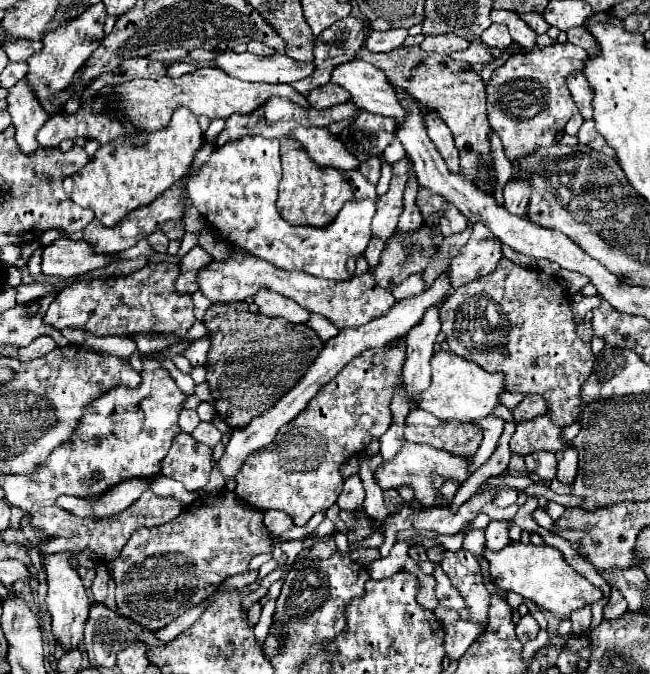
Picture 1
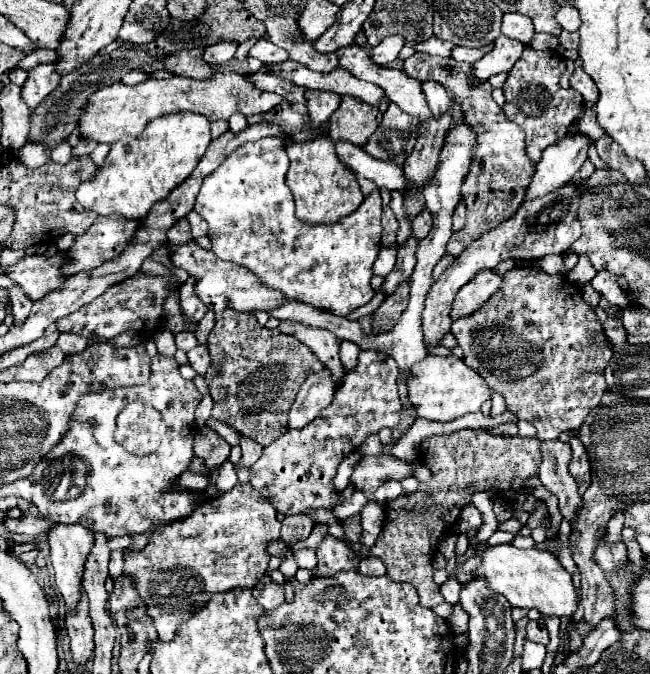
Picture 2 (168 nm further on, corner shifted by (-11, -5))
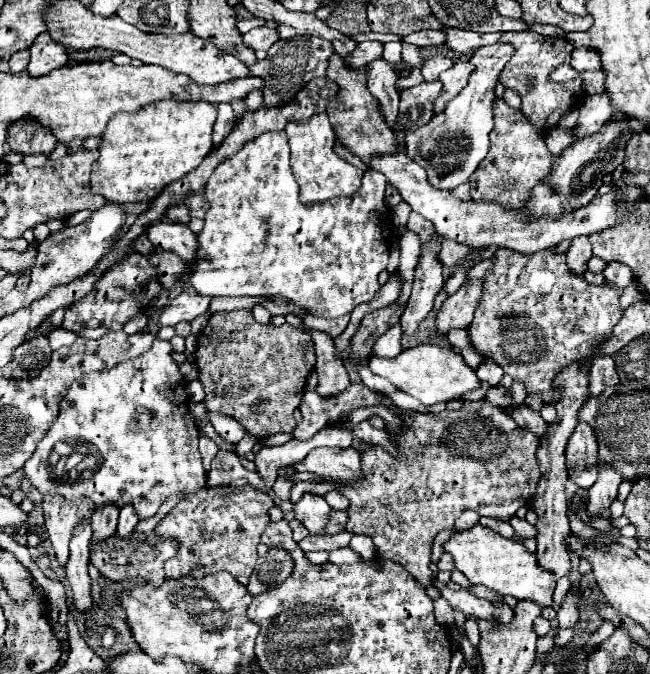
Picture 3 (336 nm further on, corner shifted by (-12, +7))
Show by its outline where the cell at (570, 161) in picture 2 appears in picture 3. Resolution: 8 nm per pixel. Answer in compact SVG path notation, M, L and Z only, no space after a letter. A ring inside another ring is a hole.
M604 92L604 94L586 96L584 102L580 104L578 112L580 112L580 118L578 118L578 128L576 128L576 138L584 138L584 136L604 128L604 124L614 114L614 106L612 106L608 94Z

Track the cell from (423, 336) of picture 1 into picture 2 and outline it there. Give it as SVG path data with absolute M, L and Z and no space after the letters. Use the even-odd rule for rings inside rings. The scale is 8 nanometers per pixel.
M567 184L551 196L543 196L539 200L529 200L527 204L521 204L521 208L503 224L497 228L485 232L479 240L469 244L459 258L455 258L453 266L441 274L441 278L431 286L425 310L423 310L423 332L425 332L425 346L439 346L441 338L449 332L453 318L451 318L451 304L455 300L455 294L461 286L465 286L475 272L481 268L495 268L501 260L517 258L517 260L537 260L547 254L565 254L571 244L581 236L581 226L577 220L577 192L573 184Z

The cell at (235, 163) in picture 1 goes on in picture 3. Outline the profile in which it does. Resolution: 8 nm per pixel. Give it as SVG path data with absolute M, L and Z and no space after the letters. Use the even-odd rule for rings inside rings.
M264 132L262 136L258 136L256 140L246 142L234 156L222 160L216 170L212 172L212 176L208 178L206 184L206 198L210 202L210 210L204 216L204 228L196 234L198 240L198 254L192 262L184 262L180 260L180 256L172 254L172 252L164 252L164 250L154 250L152 256L148 258L150 264L156 268L158 272L158 282L170 290L176 282L186 282L190 280L190 274L194 272L210 272L210 270L230 270L230 278L224 278L224 284L218 286L218 294L202 294L202 296L264 296L264 298L272 298L272 296L280 296L280 298L288 298L288 302L294 302L296 306L300 306L302 310L320 316L320 318L340 318L344 314L350 314L358 304L362 302L370 302L374 298L374 294L380 290L378 284L378 274L382 270L386 270L388 264L389 238L392 234L392 214L388 210L388 206L384 204L384 188L386 188L386 180L380 172L376 170L366 170L364 178L362 178L362 186L352 194L352 196L336 196L332 200L324 200L320 204L300 204L298 200L298 184L292 176L290 170L290 148L288 148L288 140L286 140L286 132Z

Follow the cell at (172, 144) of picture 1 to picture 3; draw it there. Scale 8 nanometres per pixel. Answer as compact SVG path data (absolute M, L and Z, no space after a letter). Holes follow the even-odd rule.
M160 100L136 112L112 116L98 146L100 158L92 166L92 192L102 194L114 204L148 202L156 198L168 184L198 168L212 150L214 120L214 104L178 100Z

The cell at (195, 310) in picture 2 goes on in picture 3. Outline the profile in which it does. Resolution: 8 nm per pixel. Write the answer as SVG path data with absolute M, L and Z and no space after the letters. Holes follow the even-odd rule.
M182 292L160 314L158 326L176 326L182 320L192 322L196 316L200 316L208 310L208 304L210 304L210 300L204 296L196 296L196 292Z

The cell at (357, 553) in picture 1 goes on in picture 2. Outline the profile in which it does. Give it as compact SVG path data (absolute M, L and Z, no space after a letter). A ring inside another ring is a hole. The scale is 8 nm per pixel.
M459 430L447 436L431 436L423 440L421 444L421 460L423 464L433 472L433 478L427 484L419 484L415 492L403 492L399 498L395 498L385 508L385 526L381 536L377 538L375 546L371 548L371 554L379 558L387 566L387 576L395 582L409 582L417 588L421 604L425 608L433 608L437 604L443 604L445 598L439 590L439 584L433 582L433 566L431 558L437 550L439 538L447 532L447 528L459 518L461 508L469 504L469 498L473 492L487 490L491 486L499 488L499 493L505 500L512 502L517 498L525 478L537 476L541 464L541 440L539 438L521 438L521 436L491 436L483 430ZM467 456L473 460L473 464L467 464Z

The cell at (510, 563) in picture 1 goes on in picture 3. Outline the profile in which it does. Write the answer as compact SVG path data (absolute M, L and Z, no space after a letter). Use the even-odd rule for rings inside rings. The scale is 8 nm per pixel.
M474 524L468 530L454 530L448 542L442 544L444 552L454 558L456 570L460 570L472 584L482 584L486 588L496 590L500 596L514 596L518 600L532 600L540 606L552 606L554 578L550 572L542 570L536 564L536 556L526 552L520 542L508 540L498 532L484 528L482 524Z

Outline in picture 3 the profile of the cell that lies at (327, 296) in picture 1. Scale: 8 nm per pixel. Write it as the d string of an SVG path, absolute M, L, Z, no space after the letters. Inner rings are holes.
M166 216L148 224L146 236L154 244L154 248L176 252L182 256L182 260L192 260L192 256L196 254L196 234L188 226L172 224L172 220L168 220Z

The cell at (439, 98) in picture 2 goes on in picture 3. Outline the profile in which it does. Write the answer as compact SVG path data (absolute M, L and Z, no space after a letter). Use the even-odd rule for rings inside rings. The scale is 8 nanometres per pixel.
M438 52L438 54L430 56L430 58L424 62L424 66L422 66L422 76L424 76L426 80L438 80L440 72L444 72L444 70L448 70L448 68L452 68L452 66L454 66L454 60L452 60L450 56Z

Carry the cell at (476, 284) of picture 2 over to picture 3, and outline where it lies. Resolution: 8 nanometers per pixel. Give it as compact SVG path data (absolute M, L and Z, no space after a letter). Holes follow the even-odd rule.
M472 280L472 282L464 282L456 294L448 296L440 312L436 314L434 330L446 336L452 328L468 328L476 304L480 300L480 288L482 288L482 280Z

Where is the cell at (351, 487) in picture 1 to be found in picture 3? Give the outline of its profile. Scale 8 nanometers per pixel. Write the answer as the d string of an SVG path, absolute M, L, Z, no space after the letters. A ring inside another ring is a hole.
M330 490L328 494L324 494L324 500L330 504L332 510L346 510L348 508L348 498L338 490Z

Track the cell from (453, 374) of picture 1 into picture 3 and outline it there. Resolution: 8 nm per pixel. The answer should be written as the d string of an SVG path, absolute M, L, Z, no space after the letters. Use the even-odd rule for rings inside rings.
M418 344L418 346L406 348L394 360L372 356L368 366L374 374L388 378L398 390L418 398L426 406L432 406L442 400L452 400L454 396L462 396L464 392L480 386L476 372L464 364L462 356L458 356L450 348L442 348L436 344Z

